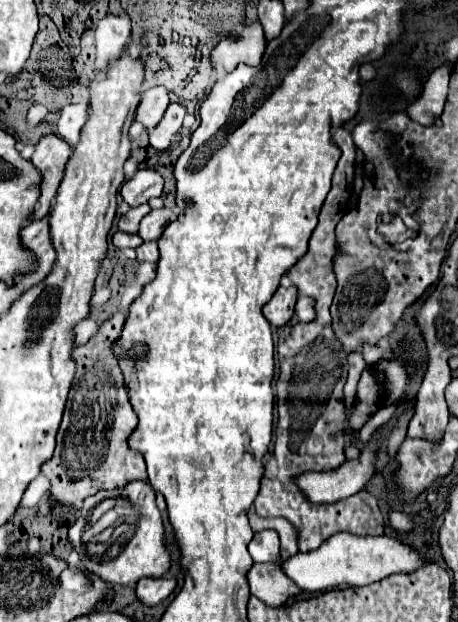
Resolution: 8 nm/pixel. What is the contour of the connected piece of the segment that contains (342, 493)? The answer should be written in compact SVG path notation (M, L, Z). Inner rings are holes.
M378 443L366 447L356 461L344 461L340 467L330 471L306 471L296 475L292 481L300 487L302 495L310 503L336 503L358 493L374 473L374 453Z

